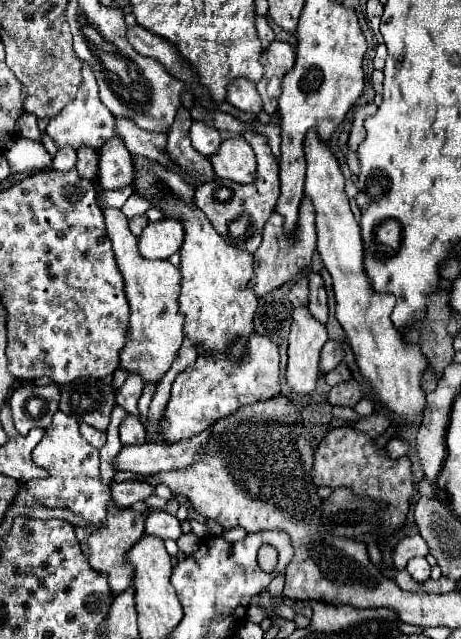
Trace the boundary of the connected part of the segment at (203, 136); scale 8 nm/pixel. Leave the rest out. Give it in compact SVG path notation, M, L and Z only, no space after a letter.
M193 122L191 126L191 140L193 140L193 148L203 154L203 156L211 156L219 144L221 144L221 136L215 128L203 124L203 122Z

